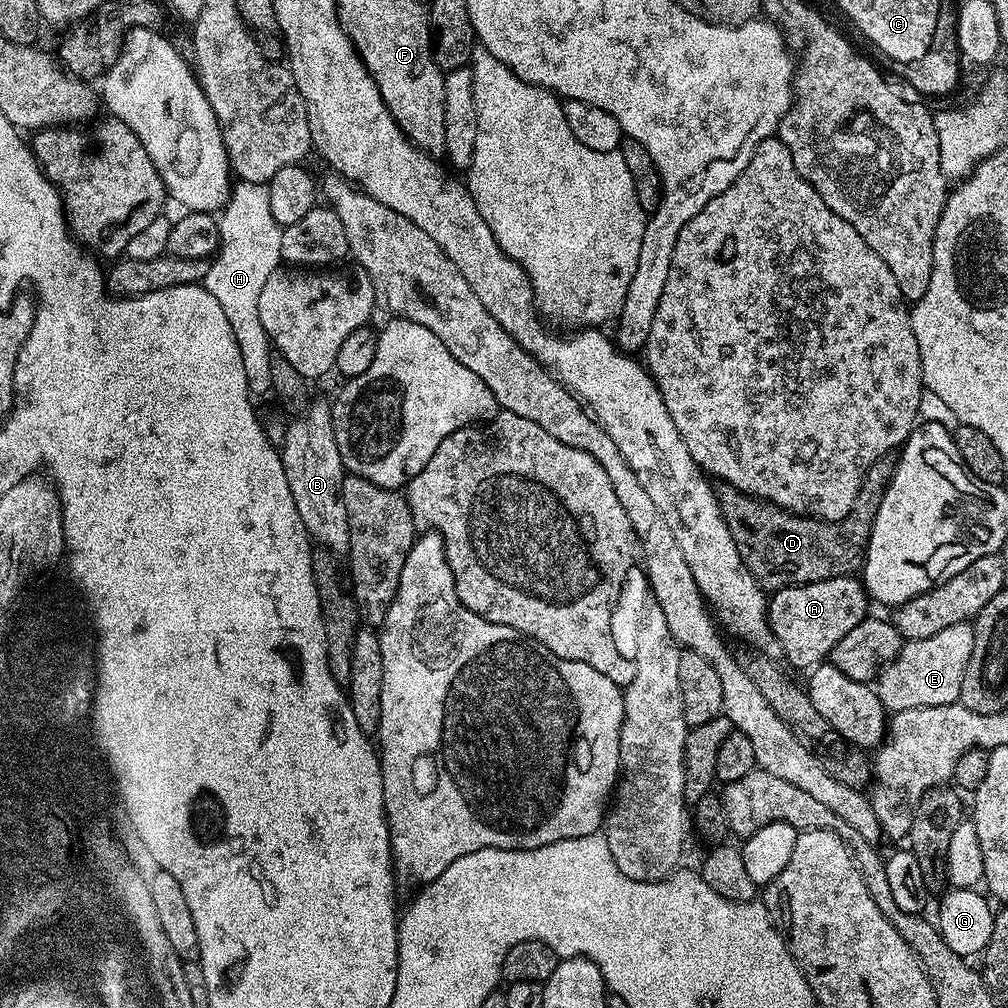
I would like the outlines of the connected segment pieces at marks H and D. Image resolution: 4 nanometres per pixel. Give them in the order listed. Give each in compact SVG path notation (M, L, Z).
M232 236L227 243L220 243L214 259L209 263L208 273L202 286L210 294L214 294L218 306L226 314L226 322L230 322L230 330L234 330L234 338L238 342L238 350L242 350L242 366L246 370L246 386L253 397L271 393L270 362L274 355L271 340L262 326L262 318L258 318L258 297L262 294L262 286L266 286L266 278L274 274L282 262L276 259L276 248L272 248L272 240L268 236Z
M888 452L878 458L870 470L866 470L850 514L835 522L817 520L815 516L798 516L795 512L788 512L777 504L760 500L734 486L717 483L714 491L716 501L720 503L720 513L728 523L742 562L760 583L760 587L765 590L789 588L792 584L822 582L826 578L855 573L861 567L862 557L868 550L874 518L888 489L888 481L896 469L897 459L896 452Z

